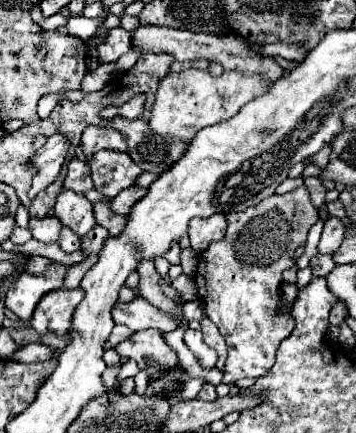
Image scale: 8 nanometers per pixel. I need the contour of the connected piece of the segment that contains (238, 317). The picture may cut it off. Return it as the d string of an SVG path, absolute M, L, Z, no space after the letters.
M304 186L286 192L282 196L270 196L260 204L244 210L244 212L230 212L226 214L226 234L222 240L212 242L206 252L198 256L198 270L196 270L196 288L198 296L206 306L206 316L218 326L220 334L226 338L228 344L228 360L224 368L222 382L234 384L240 378L260 378L264 376L272 364L278 344L292 332L292 316L280 314L280 286L282 286L282 272L294 266L294 252L306 242L310 226L318 222L318 210L312 206L308 190Z

